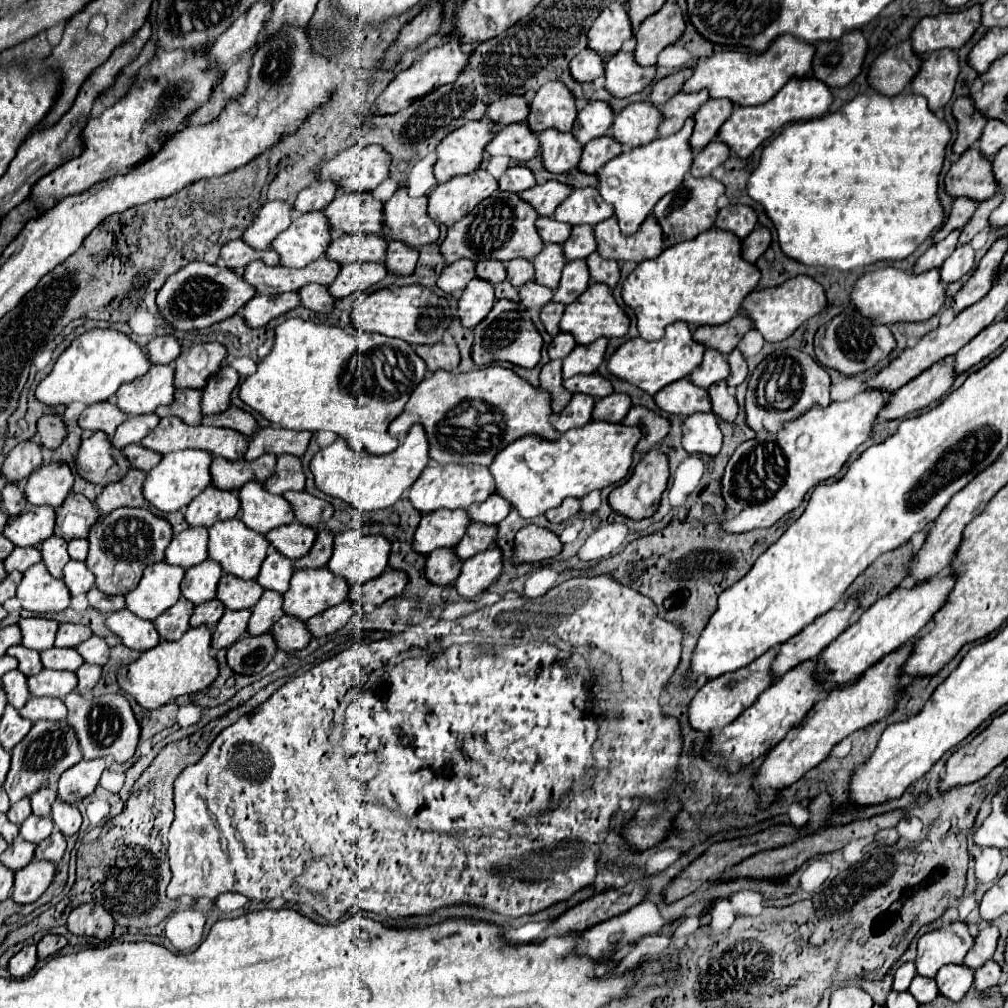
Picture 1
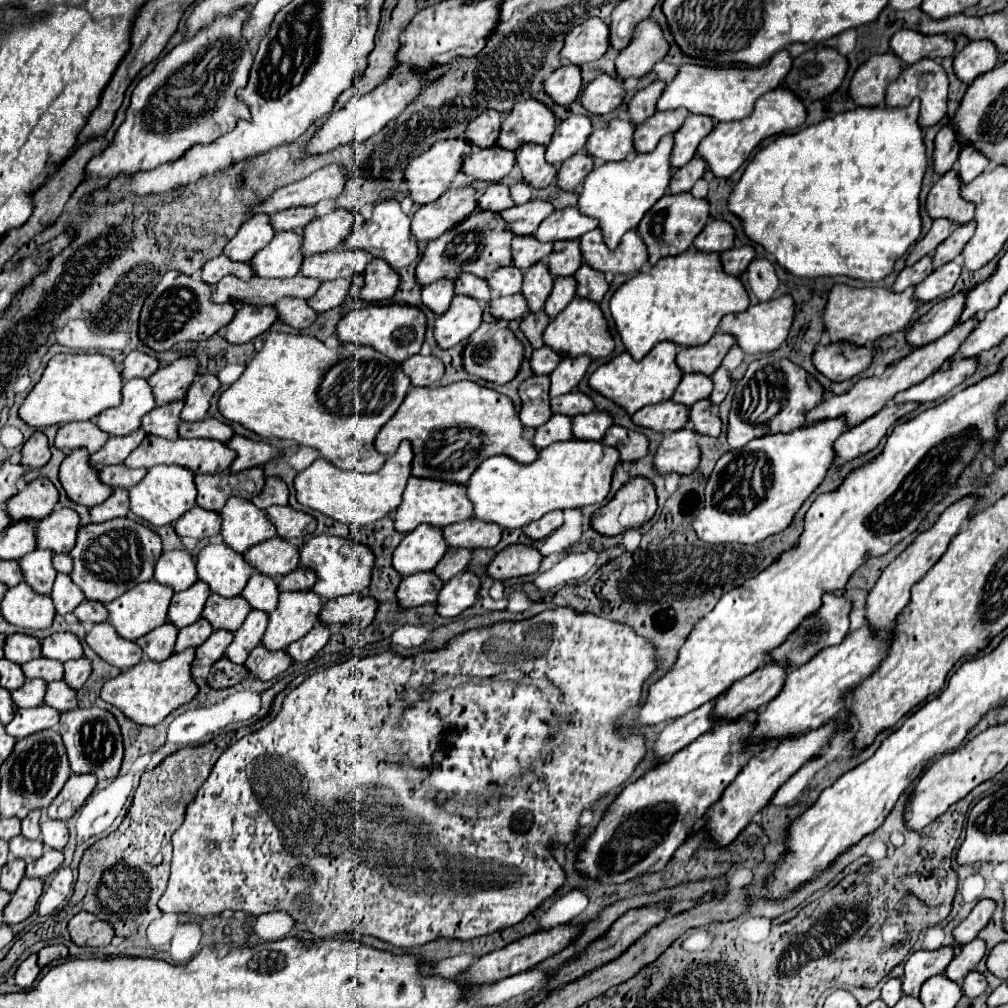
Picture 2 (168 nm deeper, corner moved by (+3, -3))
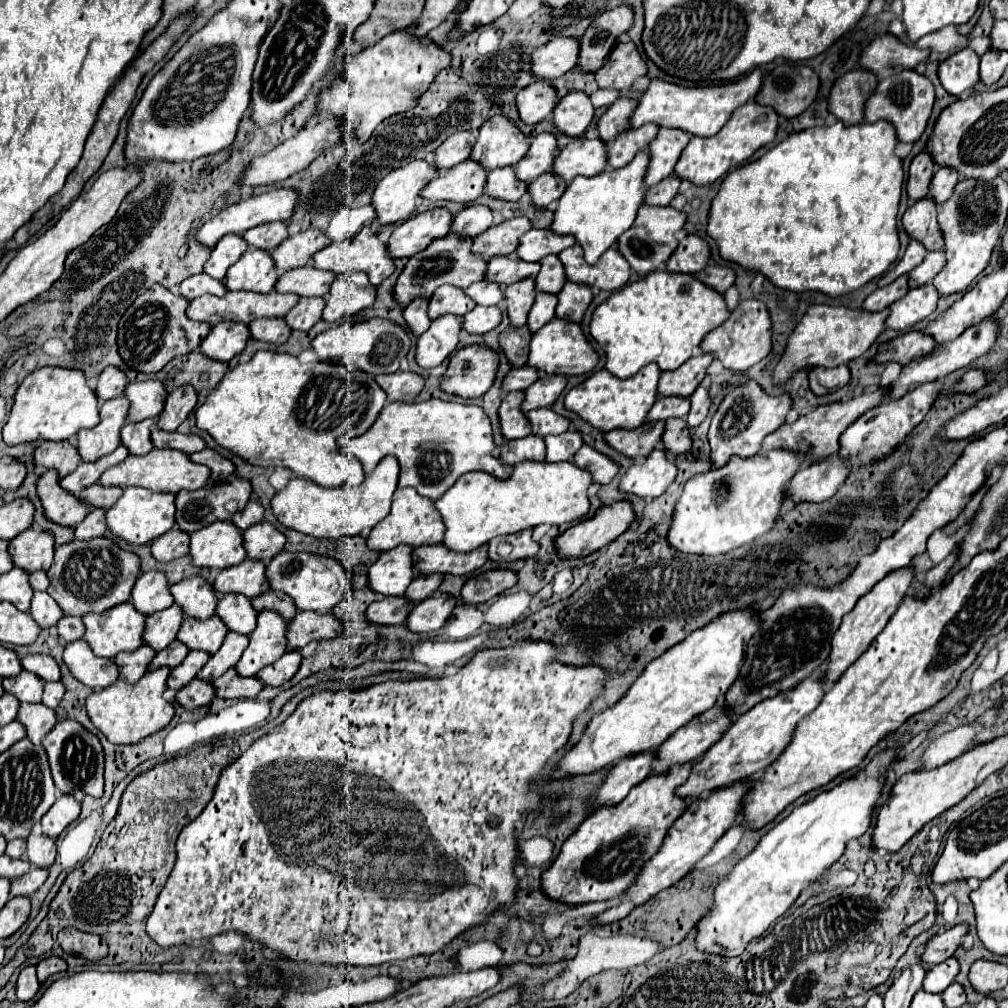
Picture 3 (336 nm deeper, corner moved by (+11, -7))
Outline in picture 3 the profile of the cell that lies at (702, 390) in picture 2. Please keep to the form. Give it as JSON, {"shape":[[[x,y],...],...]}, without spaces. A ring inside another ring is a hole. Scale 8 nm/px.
{"shape":[[[658,398],[652,406],[652,410],[646,416],[646,422],[658,422],[658,420],[668,420],[668,418],[684,418],[690,410],[688,400],[674,400],[670,398]]]}

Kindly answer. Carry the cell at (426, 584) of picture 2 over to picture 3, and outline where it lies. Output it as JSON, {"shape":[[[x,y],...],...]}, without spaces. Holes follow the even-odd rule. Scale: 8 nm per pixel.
{"shape":[[[384,596],[372,602],[366,610],[366,622],[376,626],[404,624],[414,604],[406,602],[402,596]]]}

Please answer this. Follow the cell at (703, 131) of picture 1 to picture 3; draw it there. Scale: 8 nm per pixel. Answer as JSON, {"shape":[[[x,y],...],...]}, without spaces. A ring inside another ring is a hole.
{"shape":[[[660,128],[656,138],[648,144],[646,152],[650,156],[650,164],[644,176],[646,186],[658,184],[662,178],[670,176],[674,170],[676,160],[680,158],[680,152],[686,148],[690,136],[686,132],[678,132],[672,128]]]}

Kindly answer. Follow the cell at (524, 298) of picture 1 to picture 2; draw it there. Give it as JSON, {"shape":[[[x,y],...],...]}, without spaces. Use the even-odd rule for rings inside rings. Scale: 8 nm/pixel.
{"shape":[[[518,292],[512,296],[498,296],[490,300],[490,312],[500,320],[514,320],[514,318],[524,318],[530,310],[524,294]]]}

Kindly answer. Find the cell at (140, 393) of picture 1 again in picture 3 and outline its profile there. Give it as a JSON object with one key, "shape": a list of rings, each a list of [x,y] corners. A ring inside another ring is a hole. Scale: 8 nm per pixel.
{"shape":[[[120,396],[114,400],[108,400],[100,406],[100,424],[78,432],[78,454],[82,462],[94,462],[110,452],[114,452],[120,444],[120,428],[126,422],[130,402]]]}

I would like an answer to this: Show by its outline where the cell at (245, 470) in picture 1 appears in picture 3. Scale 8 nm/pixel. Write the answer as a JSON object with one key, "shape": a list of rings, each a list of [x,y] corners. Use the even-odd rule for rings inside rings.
{"shape":[[[230,480],[210,488],[200,488],[194,492],[178,492],[176,496],[176,526],[182,532],[196,532],[212,522],[230,520],[232,512],[226,510],[226,502],[236,500],[236,510],[242,510],[250,498],[248,480]]]}

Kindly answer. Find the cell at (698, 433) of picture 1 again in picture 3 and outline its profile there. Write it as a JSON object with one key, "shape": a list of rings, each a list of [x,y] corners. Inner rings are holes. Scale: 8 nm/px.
{"shape":[[[656,448],[650,456],[646,456],[646,460],[636,460],[626,470],[618,488],[620,492],[634,494],[642,500],[654,500],[664,494],[666,488],[674,482],[676,472],[678,468],[674,460]]]}

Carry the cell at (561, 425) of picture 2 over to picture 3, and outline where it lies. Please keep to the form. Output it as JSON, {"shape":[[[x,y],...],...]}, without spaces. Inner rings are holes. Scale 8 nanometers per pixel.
{"shape":[[[526,436],[506,442],[500,448],[500,462],[504,466],[514,466],[518,462],[542,462],[544,460],[544,440],[538,436]]]}

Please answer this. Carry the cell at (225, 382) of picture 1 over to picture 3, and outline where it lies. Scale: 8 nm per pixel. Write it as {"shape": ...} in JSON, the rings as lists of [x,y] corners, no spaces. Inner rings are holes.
{"shape":[[[180,386],[180,388],[174,388],[168,398],[166,398],[166,404],[164,404],[164,410],[162,414],[158,416],[156,420],[156,426],[160,430],[166,430],[166,432],[174,432],[184,420],[186,416],[194,410],[196,406],[196,390],[192,386]]]}

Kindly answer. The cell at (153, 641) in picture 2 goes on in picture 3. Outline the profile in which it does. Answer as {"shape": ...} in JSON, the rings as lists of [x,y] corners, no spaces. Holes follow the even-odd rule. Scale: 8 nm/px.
{"shape":[[[140,646],[134,652],[122,652],[114,658],[114,664],[118,666],[120,678],[126,680],[128,684],[134,684],[138,678],[144,676],[150,660],[154,658],[154,652],[150,652],[150,648]]]}

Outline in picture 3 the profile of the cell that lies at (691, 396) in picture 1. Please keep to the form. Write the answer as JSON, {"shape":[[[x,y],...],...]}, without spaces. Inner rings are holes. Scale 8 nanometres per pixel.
{"shape":[[[642,424],[634,432],[612,430],[604,434],[604,440],[608,446],[612,446],[614,450],[628,458],[648,456],[658,446],[662,438],[662,428],[664,424]]]}

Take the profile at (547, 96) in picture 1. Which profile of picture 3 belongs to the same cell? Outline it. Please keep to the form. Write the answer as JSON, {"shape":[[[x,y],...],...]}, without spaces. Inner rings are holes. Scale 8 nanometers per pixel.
{"shape":[[[492,116],[486,120],[476,136],[470,158],[480,162],[486,170],[514,166],[528,148],[528,138],[504,116]]]}

